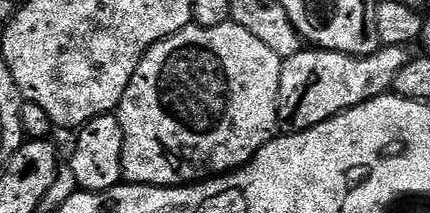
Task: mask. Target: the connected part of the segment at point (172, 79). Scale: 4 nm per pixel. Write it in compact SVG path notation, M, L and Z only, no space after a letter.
M191 24L181 29L167 40L152 45L147 55L139 63L135 75L131 75L131 83L127 83L127 91L119 106L119 116L123 127L123 178L130 185L160 185L162 187L180 187L192 185L198 181L208 181L214 175L232 173L246 165L255 154L272 141L279 133L277 120L277 104L279 103L279 75L281 74L282 57L275 55L267 43L259 43L251 31L235 24L207 27Z

